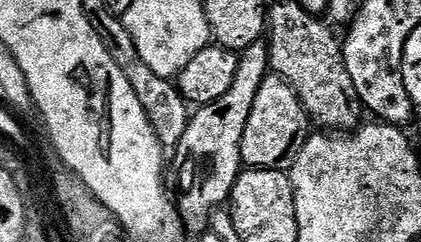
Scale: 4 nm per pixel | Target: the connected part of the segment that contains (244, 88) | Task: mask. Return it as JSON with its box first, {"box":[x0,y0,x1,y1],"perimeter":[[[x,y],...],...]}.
{"box":[178,40,271,220],"perimeter":[[[259,40],[248,45],[241,56],[236,64],[230,90],[214,103],[201,105],[189,117],[185,134],[180,139],[180,145],[188,150],[188,160],[182,168],[180,180],[184,198],[178,206],[183,215],[188,214],[198,220],[208,217],[210,212],[223,203],[225,205],[232,197],[233,186],[244,168],[241,142],[246,121],[253,109],[261,82],[270,72],[271,51],[265,41]]]}

